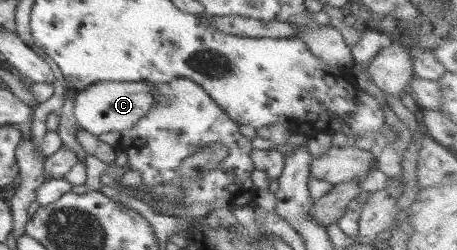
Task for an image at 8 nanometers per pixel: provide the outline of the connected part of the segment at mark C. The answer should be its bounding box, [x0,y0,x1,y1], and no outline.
[74,81,154,138]

